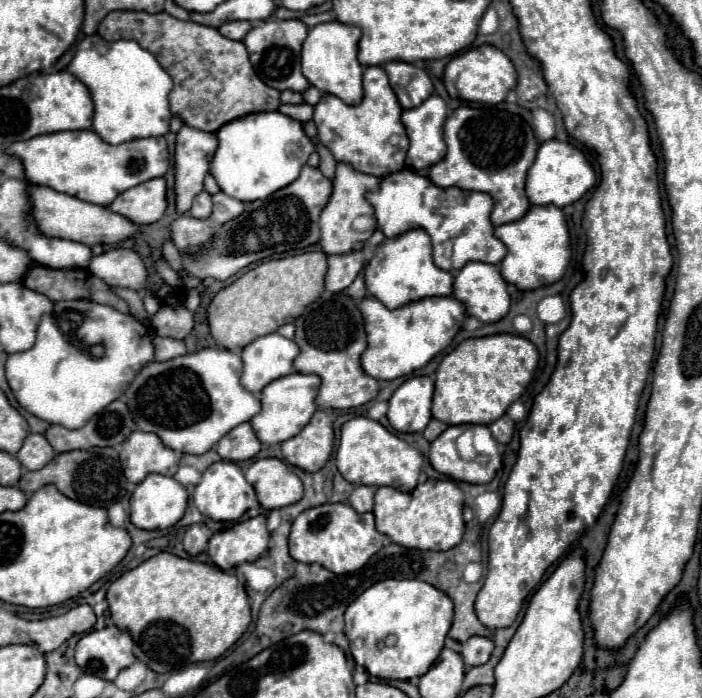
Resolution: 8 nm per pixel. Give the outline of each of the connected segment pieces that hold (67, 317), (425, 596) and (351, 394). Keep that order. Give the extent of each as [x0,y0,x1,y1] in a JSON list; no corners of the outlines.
[[6,300,154,428],[344,578,454,680],[294,292,378,408]]

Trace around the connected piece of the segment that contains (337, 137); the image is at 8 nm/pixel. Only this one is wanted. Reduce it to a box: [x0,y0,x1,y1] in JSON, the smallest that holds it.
[314,66,408,176]

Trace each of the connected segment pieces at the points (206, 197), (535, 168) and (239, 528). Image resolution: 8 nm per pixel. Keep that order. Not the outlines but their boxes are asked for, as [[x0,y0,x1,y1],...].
[[190,192,212,220],[526,140,596,208],[208,518,268,572]]

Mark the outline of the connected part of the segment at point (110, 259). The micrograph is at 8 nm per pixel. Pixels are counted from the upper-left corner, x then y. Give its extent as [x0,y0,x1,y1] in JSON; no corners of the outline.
[88,248,148,290]

